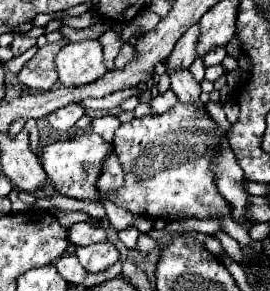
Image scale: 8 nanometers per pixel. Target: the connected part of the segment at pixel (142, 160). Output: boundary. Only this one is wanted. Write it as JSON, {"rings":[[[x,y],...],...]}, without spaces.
{"rings":[[[175,104],[173,108],[169,108],[165,114],[159,114],[159,116],[143,116],[143,118],[135,118],[127,124],[121,124],[115,132],[115,148],[117,148],[117,156],[119,156],[119,162],[123,166],[123,186],[119,190],[115,190],[115,194],[103,194],[99,192],[103,198],[111,200],[113,204],[129,210],[129,212],[135,212],[135,214],[143,214],[143,216],[149,216],[149,218],[163,218],[163,220],[181,220],[181,218],[213,218],[215,214],[223,214],[223,216],[229,216],[231,214],[231,208],[227,206],[225,198],[219,194],[215,182],[213,182],[213,170],[211,170],[211,164],[209,160],[213,158],[215,150],[217,150],[217,144],[219,144],[219,138],[225,138],[227,134],[217,126],[215,120],[207,118],[203,114],[203,110],[199,110],[197,106],[193,104]]]}

